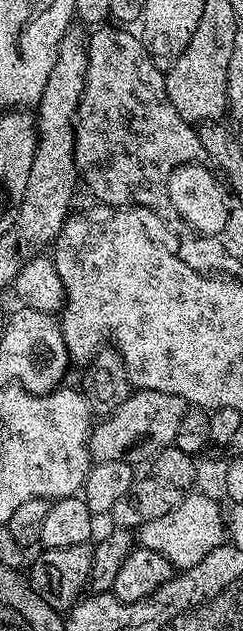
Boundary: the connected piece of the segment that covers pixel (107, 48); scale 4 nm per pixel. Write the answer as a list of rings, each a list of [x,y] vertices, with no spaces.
[[[124,27],[108,28],[93,28],[88,37],[86,85],[76,113],[76,172],[99,204],[153,209],[158,216],[171,218],[173,209],[167,195],[167,181],[178,166],[204,157],[200,135],[174,111],[174,103],[166,95],[165,70],[154,67],[154,59],[150,59],[139,36],[135,32],[127,33]]]

